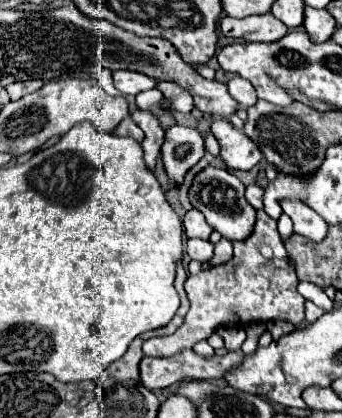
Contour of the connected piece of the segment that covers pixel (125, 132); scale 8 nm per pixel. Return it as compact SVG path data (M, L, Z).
M129 115L129 117L125 117L113 133L115 133L115 135L119 135L119 137L133 137L133 139L135 139L135 141L139 141L139 143L141 143L141 141L143 141L143 137L145 137L145 135L143 135L143 131L141 131L141 129L135 125L135 121L131 119L131 115Z

